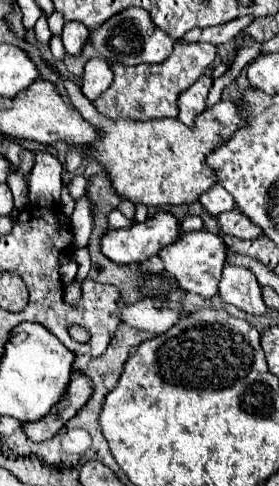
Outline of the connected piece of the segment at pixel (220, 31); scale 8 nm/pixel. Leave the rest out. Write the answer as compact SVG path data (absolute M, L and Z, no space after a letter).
M241 16L237 20L219 24L219 26L211 26L211 28L193 28L185 34L183 40L193 40L193 42L209 42L209 44L225 44L229 40L233 40L241 30L245 30L249 24L253 22L253 16Z

